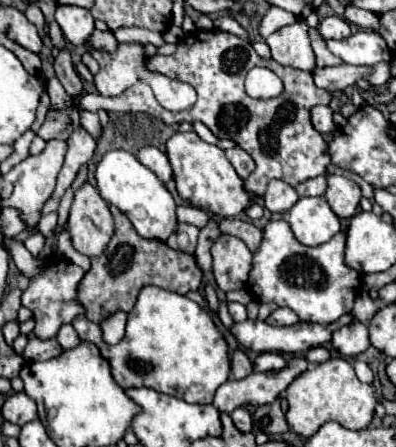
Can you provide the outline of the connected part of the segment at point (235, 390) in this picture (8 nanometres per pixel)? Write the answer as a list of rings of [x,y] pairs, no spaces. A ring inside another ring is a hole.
[[[293,357],[287,361],[287,365],[279,371],[267,371],[267,373],[251,373],[241,381],[225,381],[213,399],[213,405],[221,413],[231,413],[237,407],[243,405],[265,405],[275,401],[289,383],[301,375],[307,369],[305,357]]]

